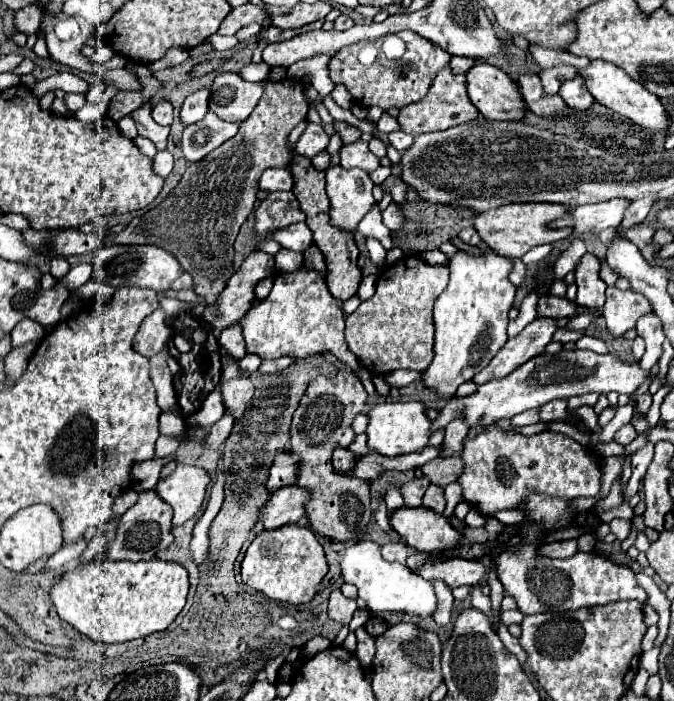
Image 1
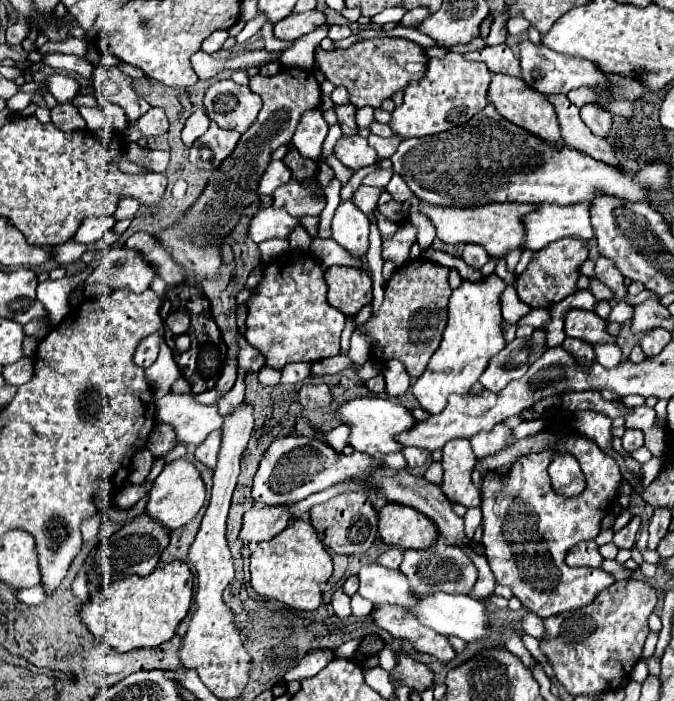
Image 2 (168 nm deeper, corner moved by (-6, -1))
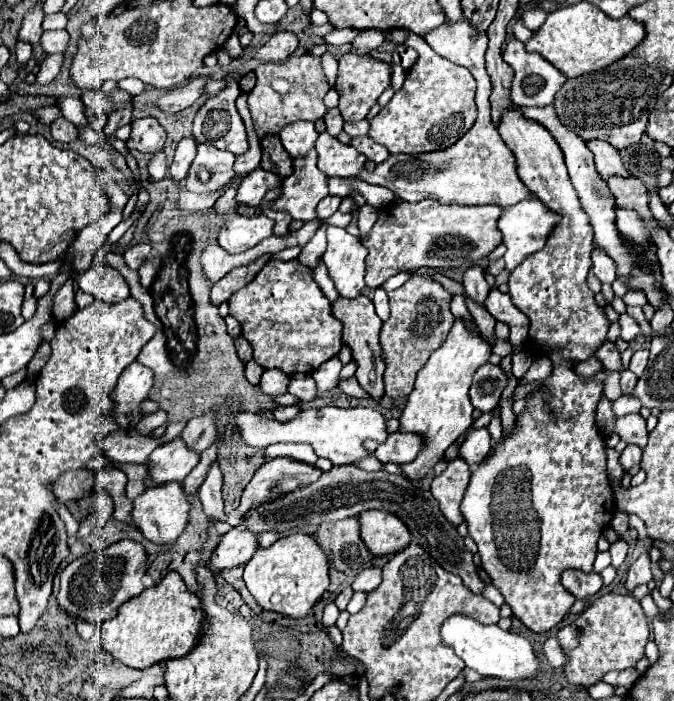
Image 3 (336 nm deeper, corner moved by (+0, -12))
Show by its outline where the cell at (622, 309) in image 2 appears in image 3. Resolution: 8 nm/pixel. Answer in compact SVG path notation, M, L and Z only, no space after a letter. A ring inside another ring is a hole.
M621 314L621 316L619 316L619 326L621 326L621 338L623 338L625 342L633 340L633 338L639 334L637 322L635 322L631 316L627 316L627 314Z

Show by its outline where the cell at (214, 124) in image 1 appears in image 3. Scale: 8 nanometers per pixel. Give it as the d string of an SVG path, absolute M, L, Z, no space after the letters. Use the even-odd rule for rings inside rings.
M199 144L197 156L189 168L189 176L185 178L185 188L191 192L219 190L235 176L235 158L237 156L233 156L231 152Z

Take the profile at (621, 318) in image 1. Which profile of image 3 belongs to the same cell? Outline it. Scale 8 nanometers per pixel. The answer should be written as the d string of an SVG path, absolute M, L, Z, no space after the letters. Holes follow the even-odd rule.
M599 248L593 250L591 258L593 258L593 274L601 280L601 284L613 284L613 280L615 280L615 262L605 252L601 252Z

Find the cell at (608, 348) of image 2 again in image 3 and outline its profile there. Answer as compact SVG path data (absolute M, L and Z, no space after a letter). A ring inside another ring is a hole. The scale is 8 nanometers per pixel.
M607 368L603 372L605 372L605 388L603 388L603 394L609 398L609 402L613 402L621 394L621 388L619 388L619 372L607 370Z

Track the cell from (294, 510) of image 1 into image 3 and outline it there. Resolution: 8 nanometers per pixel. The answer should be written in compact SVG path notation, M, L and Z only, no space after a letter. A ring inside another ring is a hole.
M231 528L223 538L217 550L209 560L209 568L215 572L225 568L235 568L251 560L251 556L259 550L259 536L245 528Z

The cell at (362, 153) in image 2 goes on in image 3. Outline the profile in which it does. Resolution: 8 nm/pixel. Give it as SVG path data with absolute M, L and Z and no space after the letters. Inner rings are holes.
M327 132L319 134L315 150L319 154L319 170L327 176L357 176L357 172L361 172L367 162L367 158L353 146L341 144Z

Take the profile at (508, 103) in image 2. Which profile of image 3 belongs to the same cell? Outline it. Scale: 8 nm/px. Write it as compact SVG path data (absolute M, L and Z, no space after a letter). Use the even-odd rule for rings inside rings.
M519 108L505 112L497 130L517 158L517 170L523 184L547 208L563 216L561 224L549 236L545 248L525 258L509 276L509 296L531 322L529 342L535 352L547 354L553 360L553 374L543 382L541 392L535 392L529 398L529 410L517 416L515 432L503 438L493 456L471 474L469 488L461 502L461 512L469 524L469 536L479 548L481 566L489 574L493 586L511 606L513 616L517 616L533 632L547 632L569 614L575 602L575 596L561 586L561 572L565 568L593 570L601 530L611 522L615 512L605 470L605 438L595 424L595 406L603 392L603 374L599 372L591 380L583 380L573 372L575 360L587 360L607 340L609 320L605 318L603 308L595 304L595 294L587 286L591 252L595 248L593 230L589 226L589 218L581 210L577 192L569 182L559 144L549 136L549 132L545 132L545 128L541 128L541 124L525 120Z

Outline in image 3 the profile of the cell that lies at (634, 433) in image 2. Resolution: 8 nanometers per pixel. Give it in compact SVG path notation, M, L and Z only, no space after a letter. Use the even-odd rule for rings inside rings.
M629 444L629 446L621 452L621 466L623 466L625 470L629 470L631 466L635 466L635 464L639 464L639 462L641 462L641 448Z

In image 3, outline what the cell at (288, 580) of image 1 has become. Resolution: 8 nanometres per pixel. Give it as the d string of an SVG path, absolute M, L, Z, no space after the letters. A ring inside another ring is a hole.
M299 532L279 538L269 548L257 550L245 564L243 580L263 610L279 612L289 618L305 618L329 586L327 570L327 556L317 546L315 538Z

